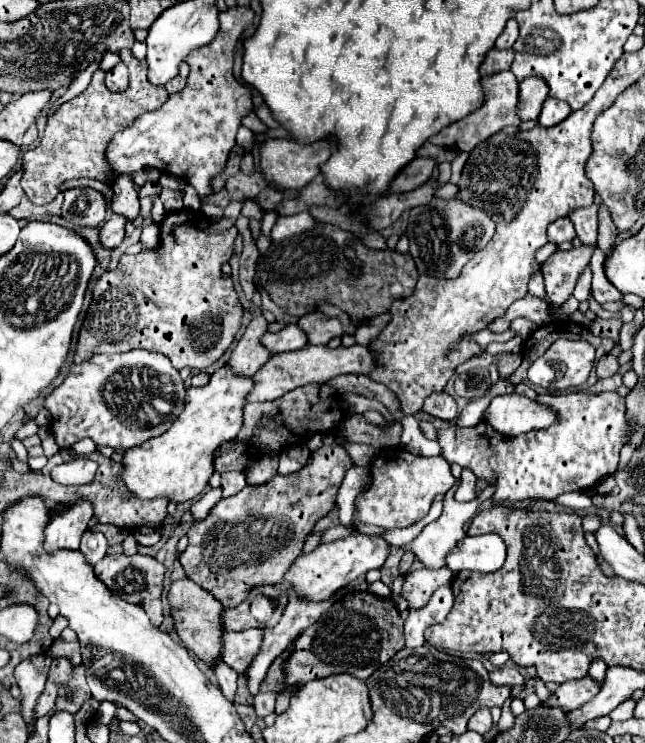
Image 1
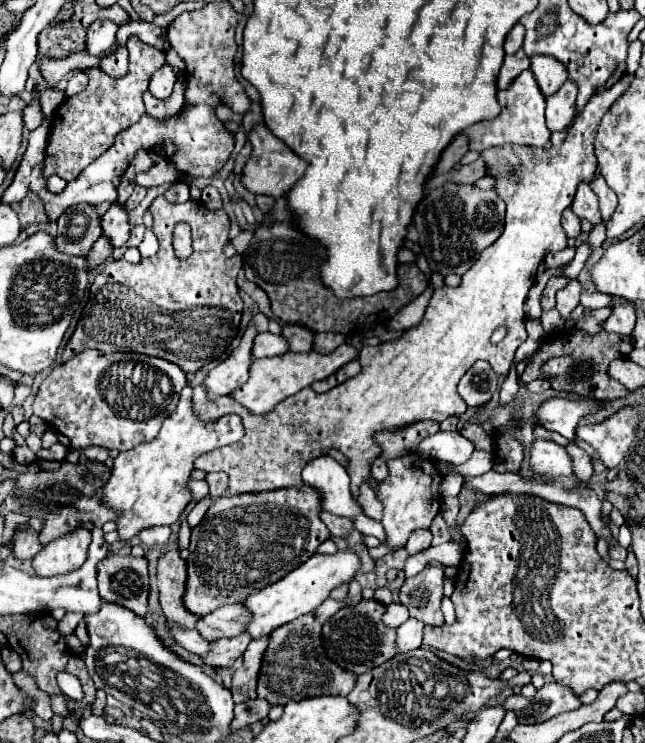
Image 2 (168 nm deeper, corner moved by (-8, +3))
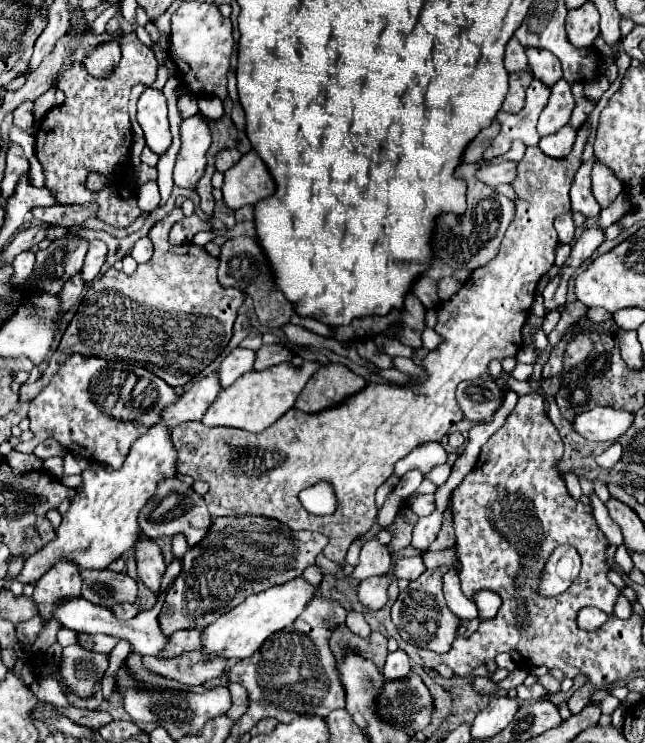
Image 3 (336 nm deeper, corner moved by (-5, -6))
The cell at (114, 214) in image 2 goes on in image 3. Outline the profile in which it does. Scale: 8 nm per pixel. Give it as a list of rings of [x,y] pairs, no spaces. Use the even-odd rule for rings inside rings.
[[[91,241],[89,243],[89,251],[87,251],[87,257],[85,257],[85,263],[83,263],[83,269],[81,269],[81,277],[85,283],[93,281],[97,275],[99,275],[99,269],[101,265],[105,263],[105,257],[107,257],[107,247],[103,241]]]

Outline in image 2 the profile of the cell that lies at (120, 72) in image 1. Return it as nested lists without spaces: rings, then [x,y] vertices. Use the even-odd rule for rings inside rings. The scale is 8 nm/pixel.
[[[122,46],[122,48],[118,48],[116,52],[108,54],[108,56],[100,62],[100,66],[102,66],[102,70],[104,70],[108,76],[112,76],[112,78],[122,78],[122,76],[126,76],[126,70],[128,70],[128,52],[126,52],[126,48]]]

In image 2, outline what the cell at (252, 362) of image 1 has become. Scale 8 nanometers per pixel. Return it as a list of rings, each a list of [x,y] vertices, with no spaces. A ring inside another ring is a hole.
[[[250,324],[246,328],[240,344],[232,350],[232,354],[208,374],[204,384],[208,388],[210,400],[214,400],[216,396],[222,396],[222,394],[230,394],[230,392],[234,392],[234,388],[246,384],[246,380],[250,378],[250,364],[254,362],[254,358],[250,356],[250,348],[254,344],[256,334],[258,334],[256,326]]]

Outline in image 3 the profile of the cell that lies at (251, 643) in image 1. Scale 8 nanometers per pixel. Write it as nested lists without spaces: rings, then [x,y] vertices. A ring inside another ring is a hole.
[[[189,651],[175,659],[143,657],[143,667],[155,675],[175,679],[185,685],[203,685],[207,679],[215,679],[225,673],[227,659],[211,657],[209,661],[201,659],[201,653]]]

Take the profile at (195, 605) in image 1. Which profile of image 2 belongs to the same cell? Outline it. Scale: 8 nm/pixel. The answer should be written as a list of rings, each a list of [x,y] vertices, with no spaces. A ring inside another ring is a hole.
[[[170,550],[160,558],[158,588],[164,616],[182,628],[196,628],[200,618],[186,612],[186,606],[182,604],[182,596],[186,594],[186,560],[180,558],[178,550]]]

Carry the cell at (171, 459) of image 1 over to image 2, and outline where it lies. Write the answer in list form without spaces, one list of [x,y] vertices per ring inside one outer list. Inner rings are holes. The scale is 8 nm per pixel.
[[[186,386],[176,412],[164,420],[158,436],[152,442],[138,444],[130,452],[120,452],[112,466],[112,476],[102,488],[104,502],[110,508],[120,510],[120,518],[116,520],[120,540],[130,540],[148,526],[174,524],[184,508],[192,502],[188,482],[192,480],[190,476],[194,470],[194,460],[214,448],[234,444],[242,436],[244,428],[238,414],[226,414],[210,424],[198,420],[198,416],[194,416],[192,386]]]

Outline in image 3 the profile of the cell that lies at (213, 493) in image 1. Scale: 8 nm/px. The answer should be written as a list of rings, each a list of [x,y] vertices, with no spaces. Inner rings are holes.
[[[175,535],[175,537],[171,539],[171,553],[173,553],[173,557],[175,557],[175,559],[183,559],[185,551],[187,551],[187,541],[185,541],[185,537],[183,537],[183,535]]]

